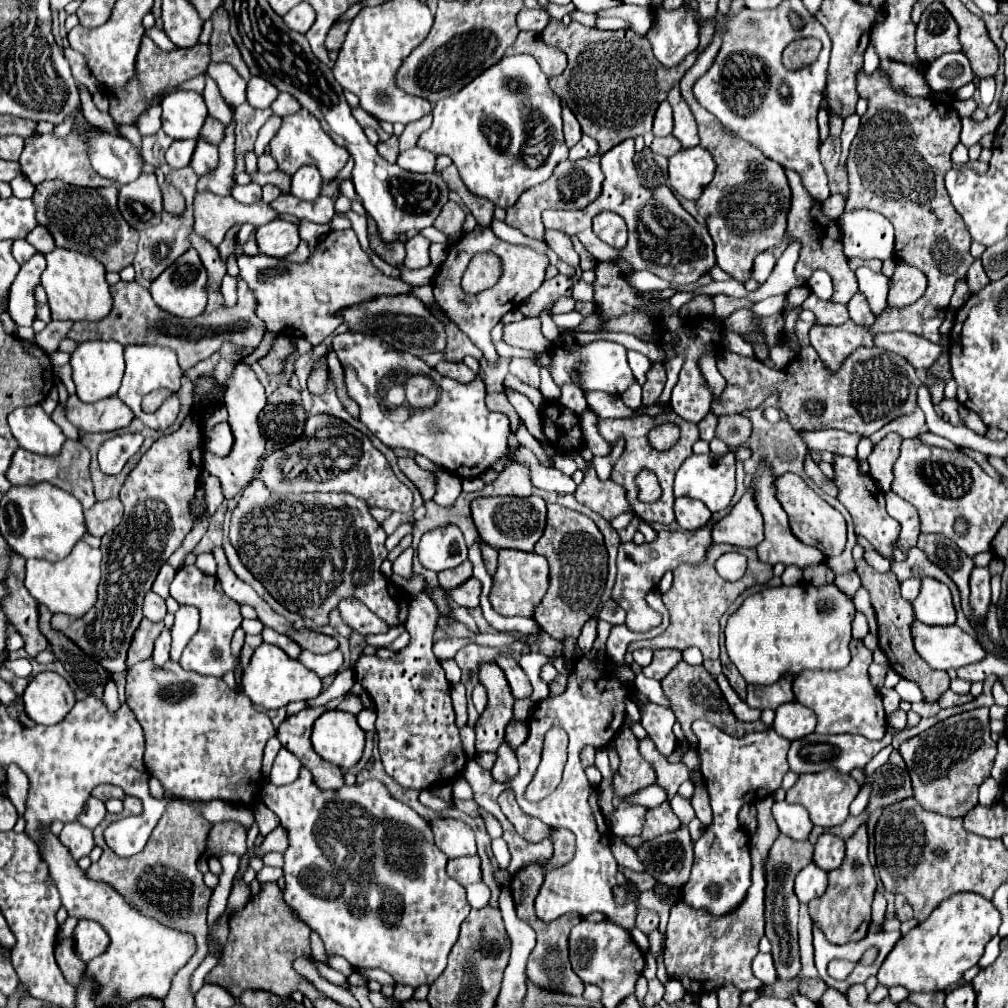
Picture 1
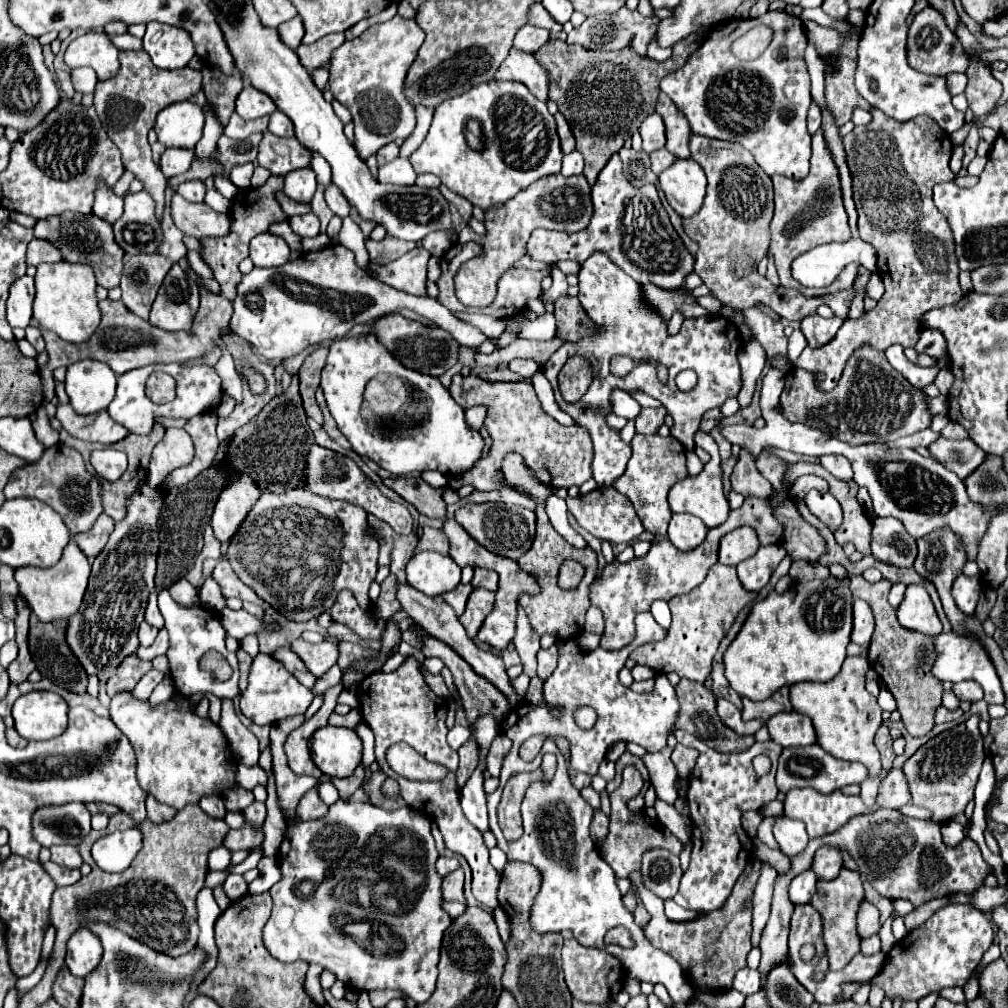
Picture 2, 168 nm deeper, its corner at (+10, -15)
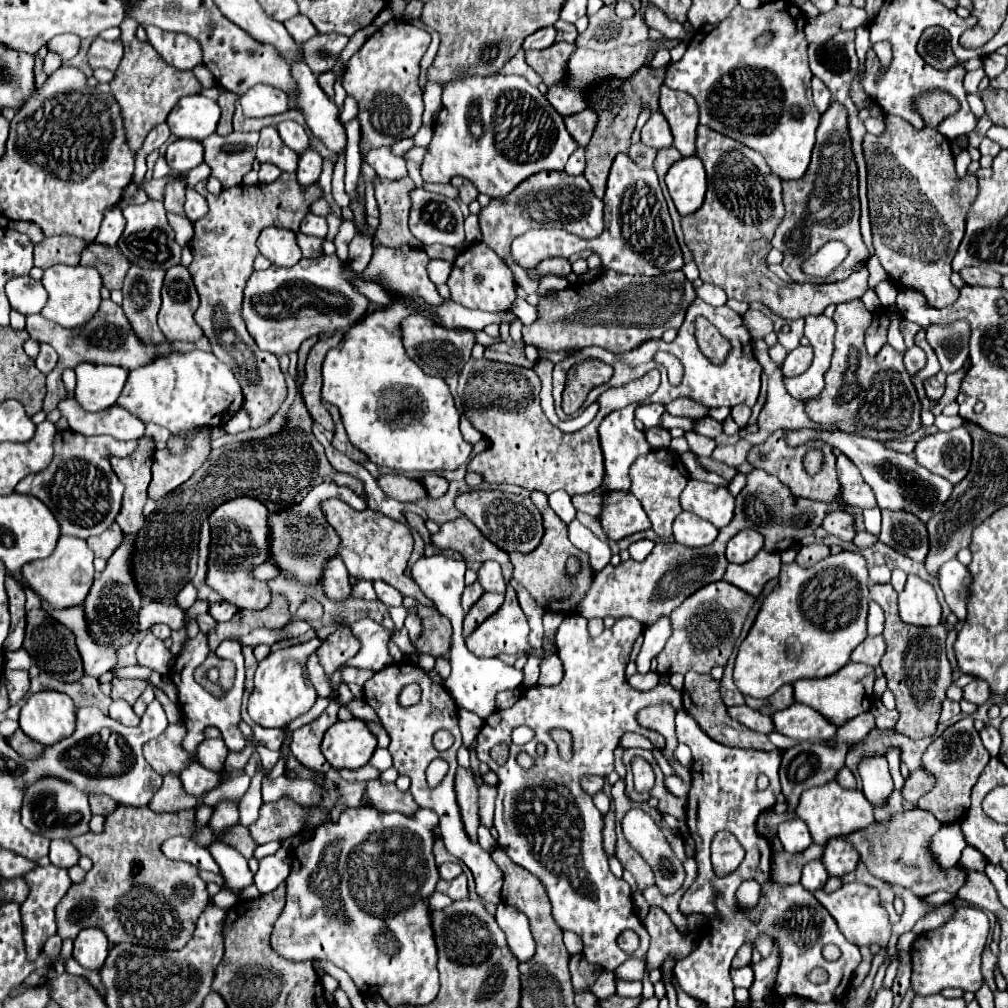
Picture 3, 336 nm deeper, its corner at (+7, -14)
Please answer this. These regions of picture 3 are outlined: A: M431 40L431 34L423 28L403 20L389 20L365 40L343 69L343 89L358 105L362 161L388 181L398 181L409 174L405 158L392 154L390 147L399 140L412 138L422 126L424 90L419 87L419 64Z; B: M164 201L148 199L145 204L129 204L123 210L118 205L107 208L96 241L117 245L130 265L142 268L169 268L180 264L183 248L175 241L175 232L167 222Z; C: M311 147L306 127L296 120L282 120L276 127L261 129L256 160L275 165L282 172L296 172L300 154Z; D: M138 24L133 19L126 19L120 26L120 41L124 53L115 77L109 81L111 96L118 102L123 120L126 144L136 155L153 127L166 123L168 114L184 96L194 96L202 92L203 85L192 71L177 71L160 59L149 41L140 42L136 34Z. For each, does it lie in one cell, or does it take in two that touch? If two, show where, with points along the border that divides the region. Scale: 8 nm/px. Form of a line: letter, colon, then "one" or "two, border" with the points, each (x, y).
A: two, border (389, 147), (383, 145), (368, 149), (362, 155)
B: two, border (122, 210), (125, 224), (116, 244)
C: two, border (276, 127), (280, 138), (299, 154)
D: one

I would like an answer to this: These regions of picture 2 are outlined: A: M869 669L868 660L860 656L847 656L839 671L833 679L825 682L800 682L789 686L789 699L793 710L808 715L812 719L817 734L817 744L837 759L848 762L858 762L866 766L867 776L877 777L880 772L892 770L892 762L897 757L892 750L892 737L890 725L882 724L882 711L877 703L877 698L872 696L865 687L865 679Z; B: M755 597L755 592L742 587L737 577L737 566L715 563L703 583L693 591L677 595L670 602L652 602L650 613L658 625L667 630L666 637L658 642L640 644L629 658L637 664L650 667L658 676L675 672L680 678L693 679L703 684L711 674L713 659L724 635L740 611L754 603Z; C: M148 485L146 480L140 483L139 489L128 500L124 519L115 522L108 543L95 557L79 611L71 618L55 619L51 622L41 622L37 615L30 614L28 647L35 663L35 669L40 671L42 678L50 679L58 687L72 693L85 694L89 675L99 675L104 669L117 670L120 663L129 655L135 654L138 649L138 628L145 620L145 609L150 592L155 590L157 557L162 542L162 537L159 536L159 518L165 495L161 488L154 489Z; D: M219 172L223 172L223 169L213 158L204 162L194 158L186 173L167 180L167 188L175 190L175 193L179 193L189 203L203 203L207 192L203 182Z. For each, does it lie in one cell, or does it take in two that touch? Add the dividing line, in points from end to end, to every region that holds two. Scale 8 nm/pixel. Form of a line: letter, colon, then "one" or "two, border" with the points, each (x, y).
A: two, border (881, 723), (874, 736), (874, 745), (877, 748), (883, 768)
B: two, border (669, 602), (670, 616), (669, 630)
C: two, border (69, 618), (65, 641), (88, 675)
D: two, border (203, 181), (199, 179), (186, 179), (174, 189)

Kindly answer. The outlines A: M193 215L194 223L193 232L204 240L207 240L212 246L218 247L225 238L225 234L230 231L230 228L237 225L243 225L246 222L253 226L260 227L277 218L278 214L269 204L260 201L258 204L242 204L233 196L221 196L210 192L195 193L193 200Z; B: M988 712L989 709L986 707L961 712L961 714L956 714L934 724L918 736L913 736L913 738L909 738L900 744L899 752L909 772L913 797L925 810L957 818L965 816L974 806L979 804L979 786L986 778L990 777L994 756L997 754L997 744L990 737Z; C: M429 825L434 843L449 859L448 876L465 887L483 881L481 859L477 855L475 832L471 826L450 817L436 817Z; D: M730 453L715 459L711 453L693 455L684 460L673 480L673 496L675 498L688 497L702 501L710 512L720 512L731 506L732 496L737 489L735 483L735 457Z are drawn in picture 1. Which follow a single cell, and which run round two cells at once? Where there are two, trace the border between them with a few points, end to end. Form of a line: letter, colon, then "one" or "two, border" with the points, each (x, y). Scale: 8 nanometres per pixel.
A: one
B: one
C: two, border (476, 855), (462, 856), (449, 859)
D: one

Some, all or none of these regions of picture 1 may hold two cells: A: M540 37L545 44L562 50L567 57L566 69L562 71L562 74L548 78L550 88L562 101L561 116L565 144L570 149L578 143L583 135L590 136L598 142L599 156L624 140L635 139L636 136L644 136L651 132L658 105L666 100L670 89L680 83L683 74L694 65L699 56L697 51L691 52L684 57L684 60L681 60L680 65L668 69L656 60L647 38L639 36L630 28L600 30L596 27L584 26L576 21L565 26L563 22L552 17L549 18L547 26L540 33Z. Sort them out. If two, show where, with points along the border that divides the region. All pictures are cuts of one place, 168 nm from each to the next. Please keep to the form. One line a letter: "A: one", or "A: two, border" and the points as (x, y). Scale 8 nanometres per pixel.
A: two, border (562, 104), (565, 104), (575, 116), (583, 134)

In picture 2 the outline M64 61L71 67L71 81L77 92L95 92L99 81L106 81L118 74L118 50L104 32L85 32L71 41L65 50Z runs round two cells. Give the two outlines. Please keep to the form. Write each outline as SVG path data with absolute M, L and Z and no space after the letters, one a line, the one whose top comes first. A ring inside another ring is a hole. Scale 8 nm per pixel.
M85 32L71 41L65 50L64 61L68 67L91 67L99 81L106 81L118 74L118 50L104 32Z
M91 67L73 68L71 77L74 89L82 94L95 92L96 84L99 83L96 71Z

